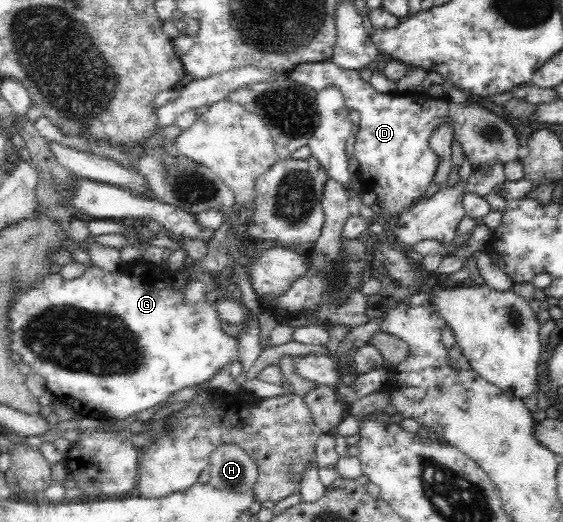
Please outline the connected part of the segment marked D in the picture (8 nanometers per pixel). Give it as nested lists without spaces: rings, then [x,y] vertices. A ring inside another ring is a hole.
[[[331,61],[326,63],[302,63],[297,65],[296,69],[289,72],[288,77],[294,81],[310,87],[312,89],[321,90],[332,84],[336,88],[340,88],[340,92],[344,94],[346,108],[350,111],[356,111],[360,114],[361,123],[359,125],[360,132],[355,137],[354,155],[356,163],[358,163],[358,171],[356,176],[360,179],[364,191],[372,191],[376,194],[376,203],[382,211],[390,211],[391,215],[400,213],[406,210],[407,205],[411,201],[415,201],[422,195],[433,182],[434,175],[440,166],[440,157],[431,147],[431,138],[433,134],[440,130],[443,126],[452,130],[452,141],[450,144],[455,144],[460,147],[465,160],[472,166],[473,172],[478,172],[481,168],[486,168],[492,161],[506,167],[513,161],[520,161],[523,153],[526,151],[518,138],[515,127],[510,125],[505,118],[496,115],[474,101],[464,101],[464,103],[453,103],[452,97],[447,95],[416,97],[414,92],[392,92],[380,93],[374,89],[374,86],[369,81],[364,81],[359,76],[359,70],[340,69]]]

